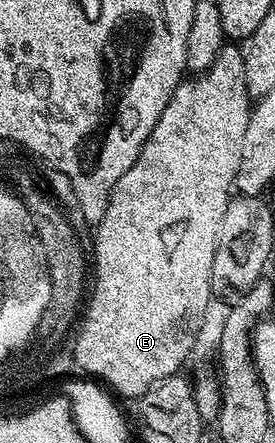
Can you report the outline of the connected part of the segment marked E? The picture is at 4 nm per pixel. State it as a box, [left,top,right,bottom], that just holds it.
[77,46,251,398]

